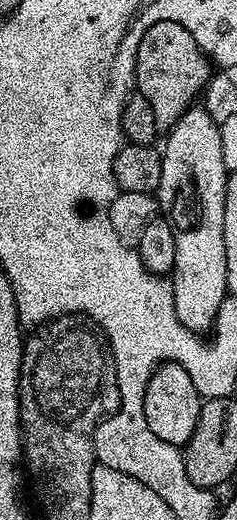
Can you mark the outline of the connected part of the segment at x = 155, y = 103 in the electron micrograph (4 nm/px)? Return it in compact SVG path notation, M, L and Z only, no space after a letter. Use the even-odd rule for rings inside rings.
M160 21L144 33L140 41L140 49L136 53L136 91L148 97L148 105L152 105L152 114L156 117L159 132L169 132L177 125L180 117L195 106L194 99L203 94L212 74L212 63L202 51L200 45L176 21Z

